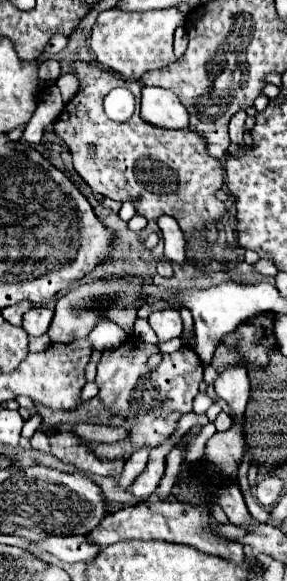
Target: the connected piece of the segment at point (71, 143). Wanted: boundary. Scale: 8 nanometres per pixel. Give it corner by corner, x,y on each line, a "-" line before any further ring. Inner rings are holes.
75,61
73,69
81,81
81,89
61,111
55,133
67,143
77,173
95,193
131,201
137,215
143,215
147,221
157,221
161,215
175,217
189,239
187,251
193,255
193,263
209,267
207,227
223,219
227,209
215,197
215,191
223,187
225,171
221,161
209,155
205,137
191,129
161,129
143,121
139,115
141,85
137,81
125,81
95,63
-
111,87
127,87
135,95
137,109
125,123
111,121
103,111
103,99
-
149,183
177,183
177,189
173,193
155,193
149,191

